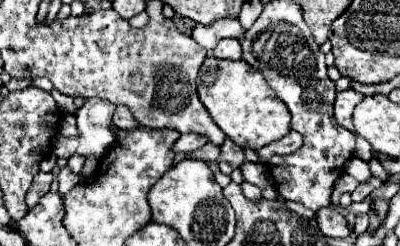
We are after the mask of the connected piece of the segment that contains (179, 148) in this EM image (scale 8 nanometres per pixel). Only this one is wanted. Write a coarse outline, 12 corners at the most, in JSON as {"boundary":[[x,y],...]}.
{"boundary":[[197,133],[181,135],[173,143],[175,153],[191,153],[207,143]]}

